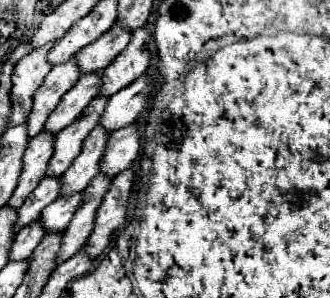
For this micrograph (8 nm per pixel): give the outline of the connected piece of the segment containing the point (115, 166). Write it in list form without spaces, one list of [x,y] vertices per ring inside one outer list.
[[[130,123],[118,131],[114,131],[108,139],[108,147],[106,147],[106,155],[100,163],[102,173],[116,177],[120,171],[128,169],[132,165],[132,161],[138,157],[140,153],[140,133],[138,133],[138,123]]]

